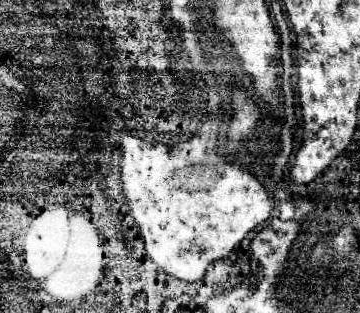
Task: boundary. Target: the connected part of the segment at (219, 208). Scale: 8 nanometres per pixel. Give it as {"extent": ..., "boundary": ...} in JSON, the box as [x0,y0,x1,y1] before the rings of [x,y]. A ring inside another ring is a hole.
{"extent":[121,122,273,282],"boundary":[[[207,122],[203,126],[207,126],[205,136],[201,138],[197,134],[191,140],[185,140],[183,152],[177,152],[177,148],[169,150],[163,144],[155,146],[131,134],[121,140],[121,162],[125,164],[125,168],[121,168],[121,194],[125,196],[127,206],[137,220],[145,240],[145,250],[165,274],[185,282],[201,280],[211,262],[221,260],[239,248],[241,240],[259,224],[269,220],[273,212],[273,198],[265,184],[257,180],[251,170],[243,168],[237,158],[217,150],[217,122],[211,122],[211,126]]]}

